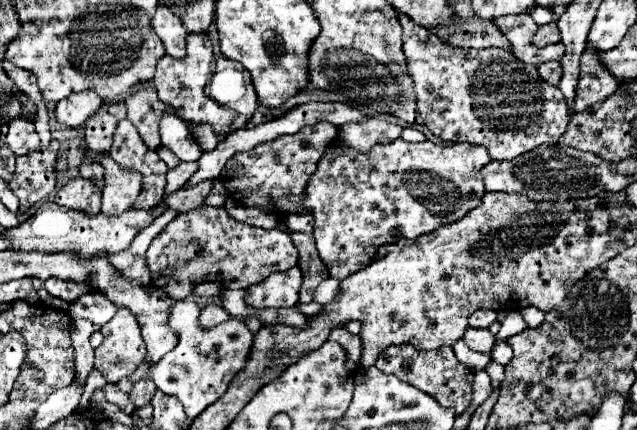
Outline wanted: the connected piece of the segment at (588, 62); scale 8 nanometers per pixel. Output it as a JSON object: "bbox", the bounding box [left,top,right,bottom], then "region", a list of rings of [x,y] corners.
{"bbox":[575,44,619,112],"region":[[[587,44],[581,56],[581,76],[577,84],[575,112],[583,112],[591,104],[607,100],[607,96],[611,96],[611,92],[615,92],[615,88],[619,86],[619,80],[615,80],[615,76],[611,76],[611,72],[607,72],[607,68],[599,64],[599,56],[595,56],[595,52],[599,50]]]}

